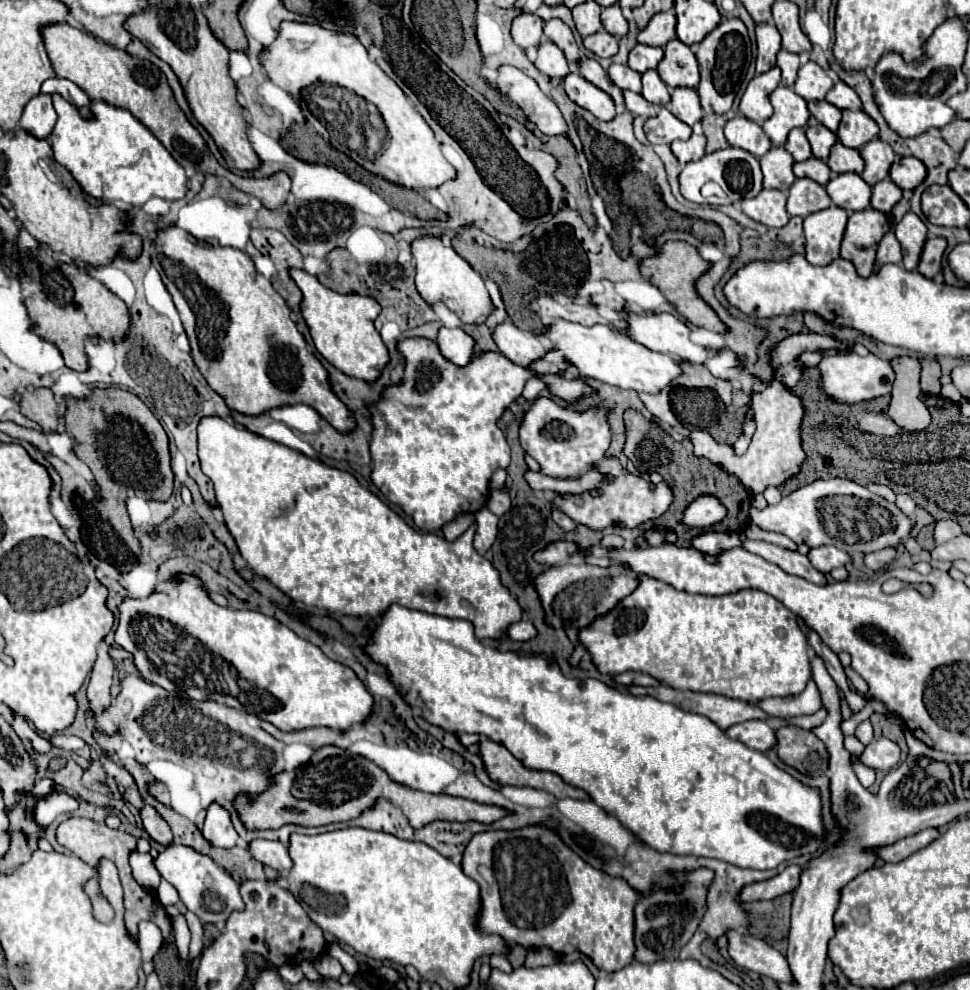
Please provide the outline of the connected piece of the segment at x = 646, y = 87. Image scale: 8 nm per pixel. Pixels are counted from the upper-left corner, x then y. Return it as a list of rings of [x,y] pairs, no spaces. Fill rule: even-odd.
[[[657,70],[643,72],[643,92],[641,94],[647,102],[661,104],[661,106],[667,106],[669,100],[671,100],[667,84],[663,84],[663,80],[659,80]]]

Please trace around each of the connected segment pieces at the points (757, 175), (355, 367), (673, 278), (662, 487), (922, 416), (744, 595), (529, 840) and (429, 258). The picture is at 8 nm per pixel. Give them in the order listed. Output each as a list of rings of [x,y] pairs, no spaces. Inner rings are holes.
[[[727,146],[723,150],[715,150],[711,154],[705,154],[701,160],[687,162],[683,166],[681,174],[679,174],[679,188],[681,188],[681,194],[691,202],[719,206],[719,204],[733,204],[733,202],[743,200],[743,198],[755,198],[763,188],[761,180],[763,180],[763,174],[761,174],[761,168],[759,168],[759,160],[755,156],[751,156],[749,152],[741,150],[741,148]],[[709,180],[713,180],[721,186],[721,190],[725,192],[723,198],[719,198],[719,196],[703,198],[701,196],[701,186]]]
[[[289,268],[289,276],[303,294],[301,316],[309,326],[313,344],[319,350],[319,354],[343,374],[373,382],[379,376],[379,370],[389,360],[387,348],[373,326],[373,320],[381,312],[379,302],[371,296],[361,296],[357,292],[339,294],[323,286],[317,276],[311,276],[309,272],[299,268]]]
[[[669,240],[665,242],[653,256],[645,256],[641,258],[639,262],[639,270],[641,270],[641,276],[645,280],[649,280],[653,286],[657,286],[661,290],[661,294],[675,306],[675,310],[691,324],[695,326],[703,326],[711,332],[721,332],[725,326],[723,322],[717,318],[717,314],[697,296],[695,288],[693,288],[693,282],[697,280],[699,274],[703,274],[705,270],[709,268],[709,262],[703,260],[697,250],[687,244],[687,242],[681,242],[681,240]]]
[[[603,458],[597,468],[605,474],[605,476],[615,476],[615,482],[609,484],[607,480],[599,486],[599,496],[591,498],[589,494],[573,494],[567,500],[561,498],[553,498],[553,502],[557,504],[557,508],[561,512],[565,512],[569,518],[573,518],[573,522],[581,522],[593,530],[603,530],[611,524],[619,524],[621,528],[635,528],[639,522],[647,522],[653,518],[659,518],[671,504],[671,490],[665,482],[661,482],[657,486],[655,492],[649,490],[649,480],[639,478],[635,474],[627,474],[621,470],[619,462],[615,458]]]
[[[901,356],[891,360],[891,368],[895,372],[889,416],[891,420],[909,432],[925,430],[931,422],[929,410],[919,400],[919,360]]]
[[[641,574],[639,586],[611,612],[595,620],[591,628],[579,632],[579,638],[603,674],[615,676],[627,670],[637,670],[679,690],[709,692],[745,702],[799,694],[811,678],[809,646],[805,634],[797,626],[795,614],[783,608],[783,604],[779,604],[773,596],[759,590],[739,590],[725,596],[701,596],[675,590],[669,584]]]
[[[537,824],[519,830],[479,832],[467,844],[461,868],[481,888],[477,914],[479,932],[497,934],[505,942],[513,942],[523,948],[549,948],[559,956],[581,952],[605,972],[621,970],[623,966],[633,962],[633,906],[639,898],[637,892],[623,878],[611,876],[601,868],[591,866],[577,852],[567,848],[567,844],[559,836],[559,830]]]
[[[421,236],[411,244],[417,276],[415,284],[429,304],[443,302],[449,310],[453,310],[463,324],[481,324],[489,316],[493,304],[483,284],[483,278],[471,268],[467,260],[463,260],[451,246],[445,246],[439,236]]]

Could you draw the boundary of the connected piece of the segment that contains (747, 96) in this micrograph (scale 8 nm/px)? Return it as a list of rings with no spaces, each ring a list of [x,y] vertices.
[[[777,66],[755,76],[741,96],[741,104],[739,104],[741,114],[757,124],[767,120],[773,112],[769,94],[779,86],[779,80],[781,80],[781,70]]]

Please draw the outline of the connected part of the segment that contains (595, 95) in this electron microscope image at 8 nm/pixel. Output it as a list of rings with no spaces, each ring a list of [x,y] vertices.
[[[571,72],[565,76],[563,80],[563,88],[567,92],[567,96],[579,104],[581,108],[589,110],[591,114],[595,114],[599,120],[611,120],[615,116],[615,106],[611,96],[607,96],[607,92],[603,92],[601,88],[597,88],[595,84],[587,82],[583,76],[579,76],[577,72]]]

